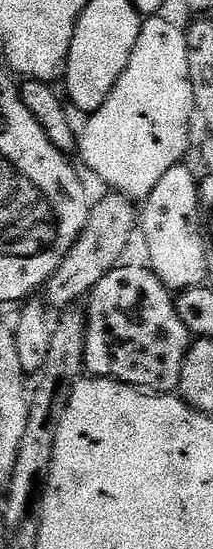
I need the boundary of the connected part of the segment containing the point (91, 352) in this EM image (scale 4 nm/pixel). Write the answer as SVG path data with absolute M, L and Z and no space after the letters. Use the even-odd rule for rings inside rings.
M148 266L113 268L87 296L85 330L85 371L102 379L118 379L150 393L173 393L180 388L183 361L189 351L191 336L187 325L179 321L174 296L161 278Z

